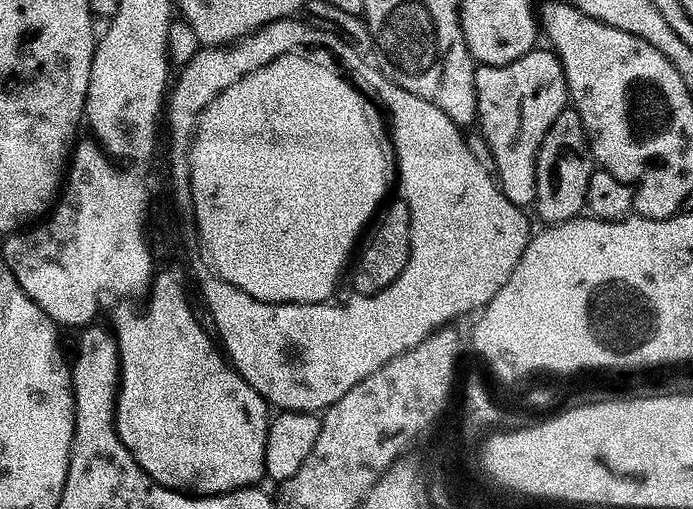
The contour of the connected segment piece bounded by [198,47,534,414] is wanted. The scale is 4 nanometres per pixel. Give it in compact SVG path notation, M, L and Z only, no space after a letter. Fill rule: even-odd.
M355 47L348 51L346 58L356 72L384 96L389 111L387 119L392 122L398 188L404 191L406 210L412 214L412 243L408 252L412 264L408 264L408 272L400 276L400 284L388 288L388 296L380 296L380 300L372 300L372 304L356 304L356 308L348 308L348 312L332 312L332 308L296 308L283 302L255 300L250 294L240 296L240 292L216 284L212 276L198 278L208 312L220 331L219 343L232 367L254 386L254 390L264 395L273 409L286 412L320 414L333 408L354 390L354 386L370 378L394 357L417 348L424 339L456 322L452 320L459 316L487 308L506 282L510 282L534 235L534 228L524 217L527 215L507 200L493 173L482 170L482 162L474 158L465 133L460 133L463 131L456 121L438 110L438 106L399 88L379 67L372 65L371 68Z

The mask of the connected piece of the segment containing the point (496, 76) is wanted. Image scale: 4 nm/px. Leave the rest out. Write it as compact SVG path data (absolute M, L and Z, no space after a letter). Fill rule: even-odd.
M533 50L520 60L507 64L504 68L477 67L476 101L480 107L478 121L480 120L481 128L479 131L490 146L497 166L504 166L507 160L512 164L531 165L538 158L546 134L550 134L550 126L554 126L554 122L558 122L558 114L562 114L565 108L569 107L568 83L562 62L555 52L540 51Z

